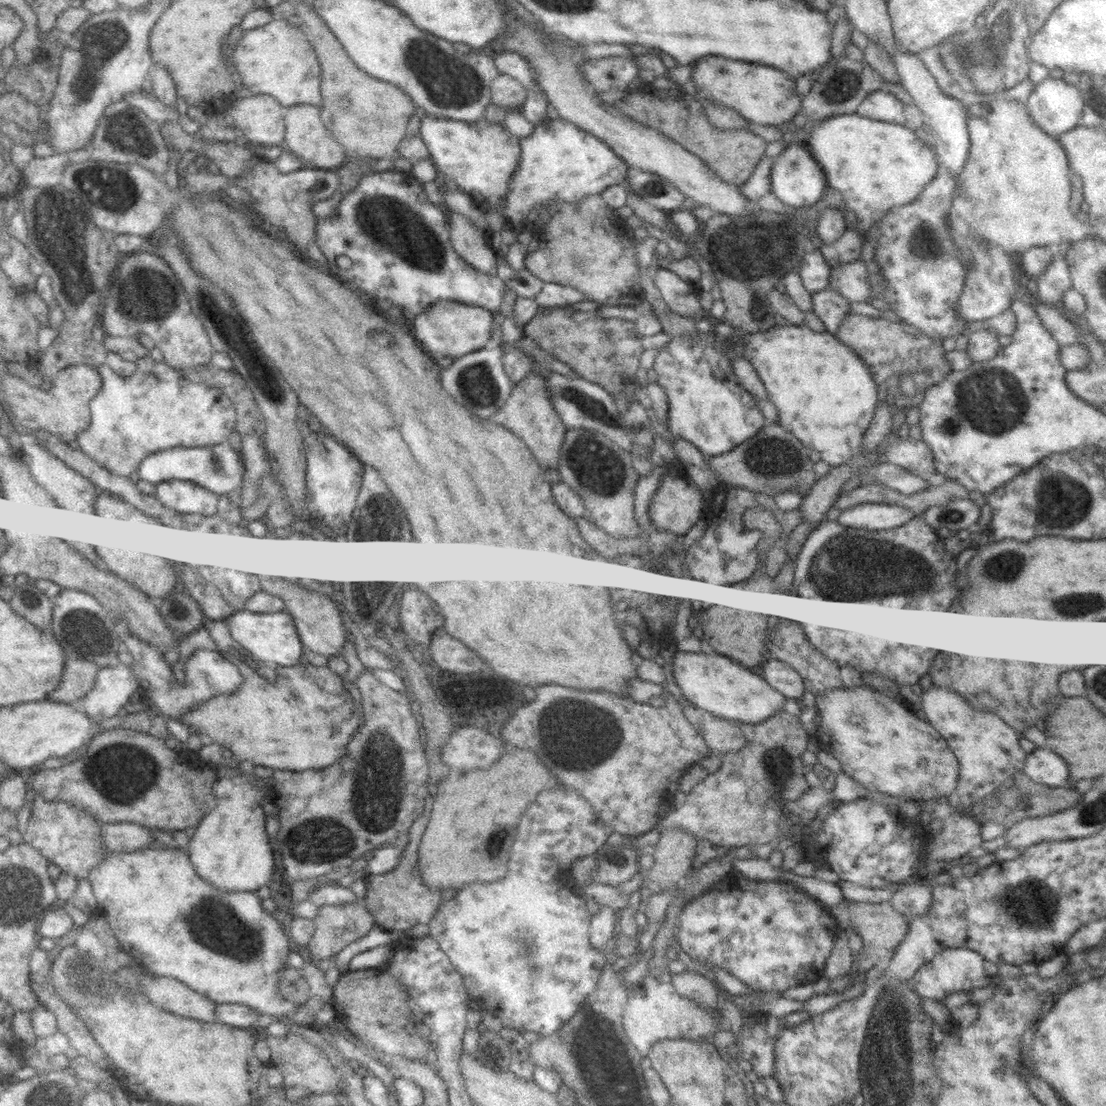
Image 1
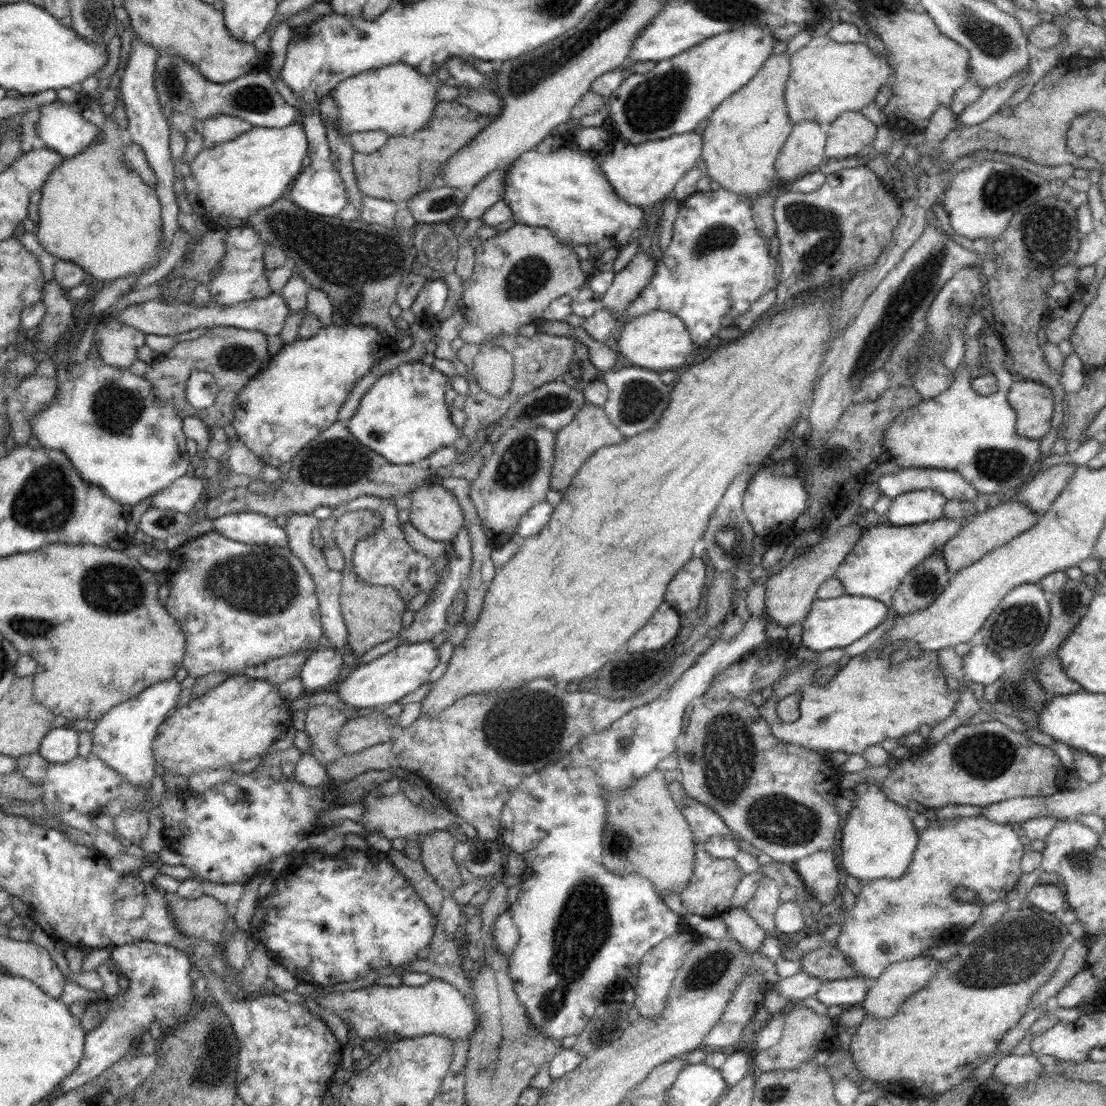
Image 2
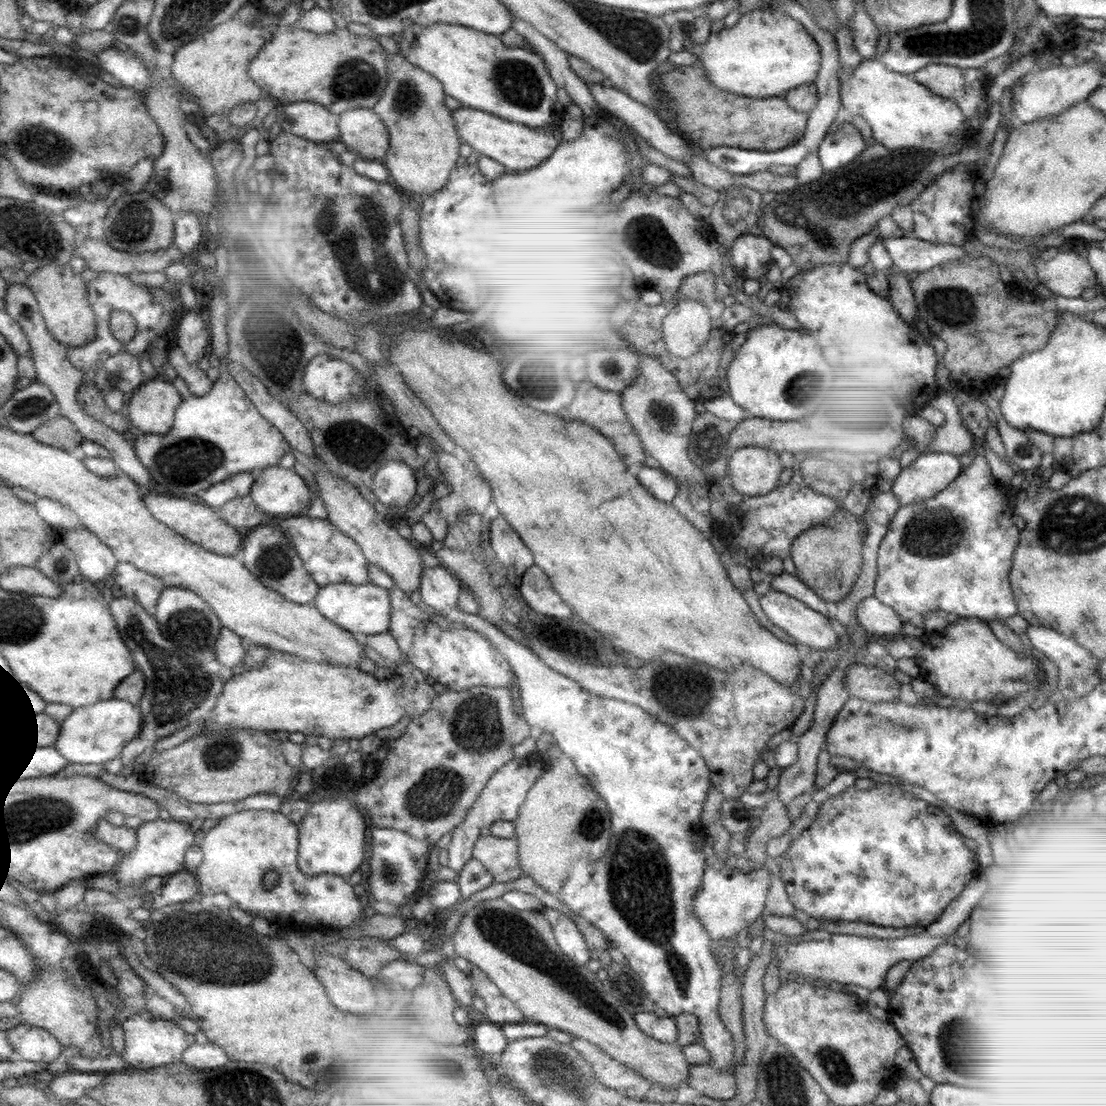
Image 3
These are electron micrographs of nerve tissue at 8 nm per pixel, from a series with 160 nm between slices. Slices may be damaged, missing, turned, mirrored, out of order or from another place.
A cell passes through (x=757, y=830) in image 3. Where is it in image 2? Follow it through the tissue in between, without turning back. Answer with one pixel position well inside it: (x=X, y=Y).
(x=437, y=851)

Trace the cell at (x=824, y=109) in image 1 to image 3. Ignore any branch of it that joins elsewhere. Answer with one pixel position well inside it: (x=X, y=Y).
(x=981, y=26)

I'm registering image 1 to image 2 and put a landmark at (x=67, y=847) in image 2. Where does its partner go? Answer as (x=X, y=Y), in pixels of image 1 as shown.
(x=1036, y=862)

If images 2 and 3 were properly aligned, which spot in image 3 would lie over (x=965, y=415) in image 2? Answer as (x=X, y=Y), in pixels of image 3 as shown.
(x=222, y=410)

